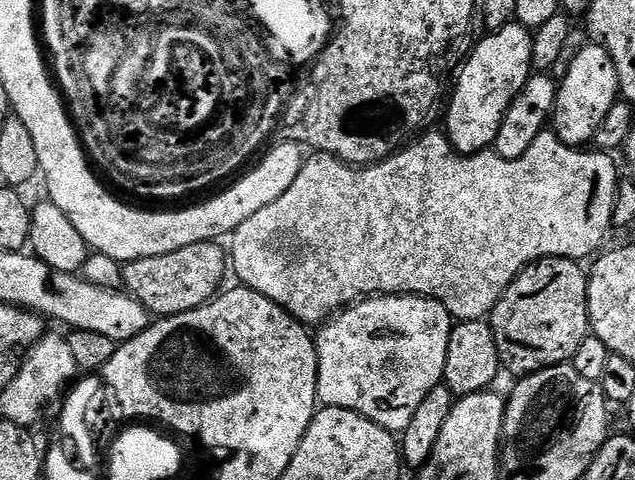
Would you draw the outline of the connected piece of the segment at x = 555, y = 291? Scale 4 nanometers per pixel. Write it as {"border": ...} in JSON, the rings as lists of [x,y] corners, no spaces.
{"border":[[[541,257],[526,266],[522,273],[504,291],[496,303],[488,320],[498,339],[498,352],[503,366],[506,365],[517,375],[535,373],[537,369],[547,369],[549,365],[564,365],[573,362],[580,351],[584,339],[591,336],[590,308],[588,307],[587,270],[581,269],[573,257]]]}

